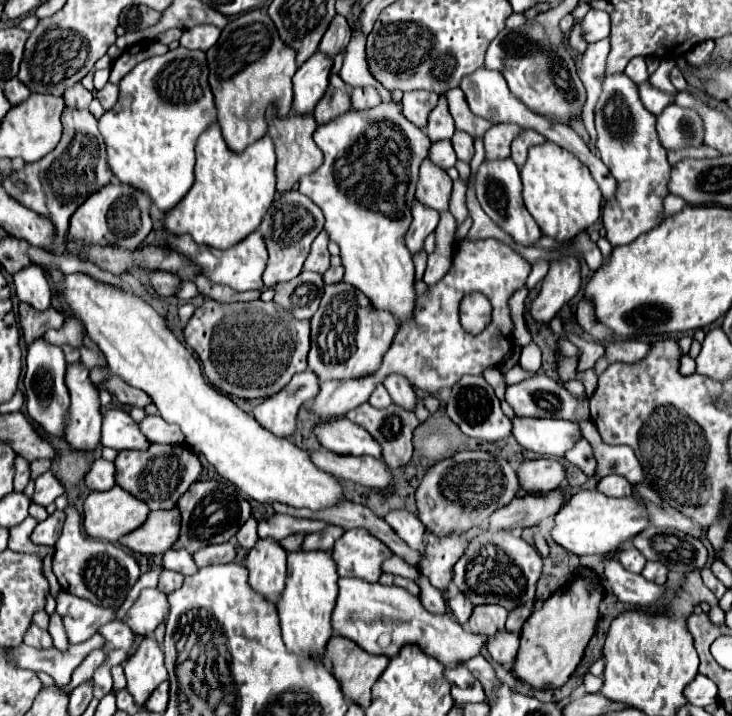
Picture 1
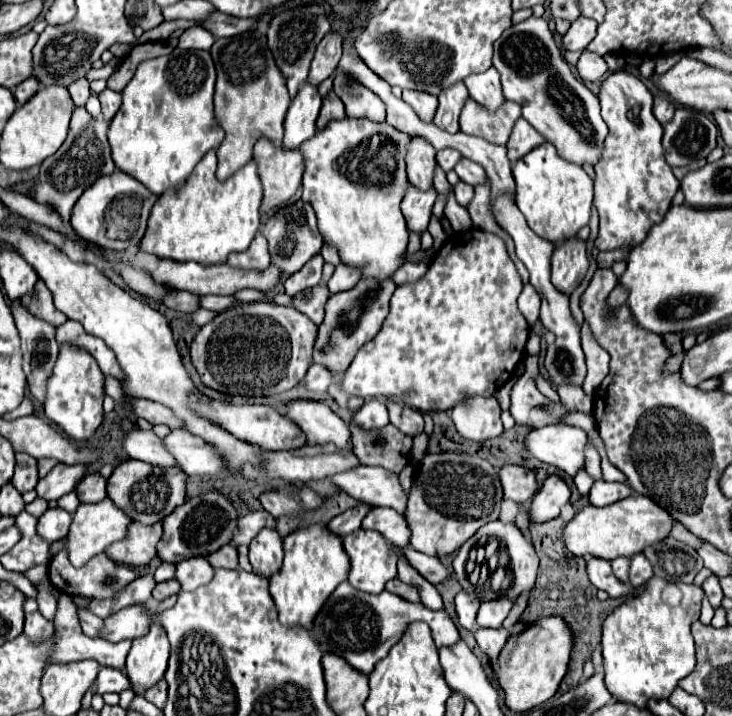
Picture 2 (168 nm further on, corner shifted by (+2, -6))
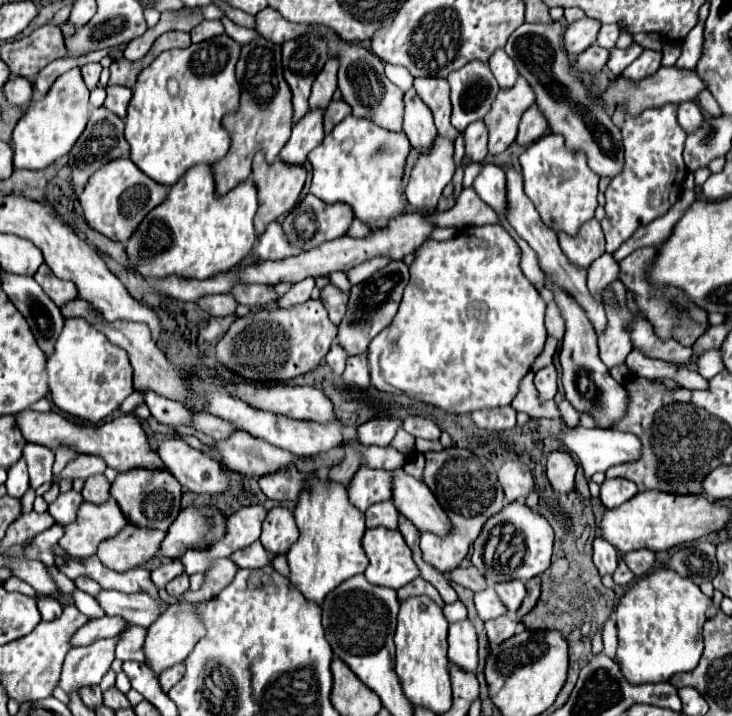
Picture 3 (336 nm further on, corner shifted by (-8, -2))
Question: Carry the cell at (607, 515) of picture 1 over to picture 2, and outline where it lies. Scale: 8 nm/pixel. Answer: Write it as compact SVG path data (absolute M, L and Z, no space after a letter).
M628 496L622 502L610 504L606 508L584 506L566 524L562 538L564 546L574 556L594 556L604 560L614 560L618 556L634 556L658 540L664 540L672 528L672 518L666 510L654 504L646 496Z

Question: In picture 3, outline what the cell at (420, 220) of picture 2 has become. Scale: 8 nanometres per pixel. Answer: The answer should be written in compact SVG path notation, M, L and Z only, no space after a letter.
M438 136L432 150L422 154L414 164L406 186L406 200L416 210L434 210L444 186L452 180L454 170L454 144L450 138Z

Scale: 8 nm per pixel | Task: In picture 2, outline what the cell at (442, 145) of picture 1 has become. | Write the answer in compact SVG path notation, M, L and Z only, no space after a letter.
M444 148L444 150L440 150L438 154L436 154L436 162L438 162L438 166L442 168L442 170L452 170L454 168L454 164L458 162L462 158L462 154L458 152L458 150L452 150L452 148Z

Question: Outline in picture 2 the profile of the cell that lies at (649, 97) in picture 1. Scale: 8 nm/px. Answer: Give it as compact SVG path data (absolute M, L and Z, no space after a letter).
M654 94L654 116L658 118L658 122L668 122L674 114L676 106L662 94Z

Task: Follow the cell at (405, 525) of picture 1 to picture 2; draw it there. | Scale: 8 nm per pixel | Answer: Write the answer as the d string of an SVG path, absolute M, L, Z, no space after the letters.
M372 508L362 520L364 530L380 532L392 546L404 548L410 542L410 530L406 518L392 508Z

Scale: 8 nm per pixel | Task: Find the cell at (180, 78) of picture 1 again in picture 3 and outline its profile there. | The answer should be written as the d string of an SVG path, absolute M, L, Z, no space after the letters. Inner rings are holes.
M222 34L218 38L210 38L206 42L192 44L184 50L166 50L162 52L148 68L144 68L136 80L134 96L128 106L126 116L126 140L130 144L130 158L132 162L152 180L172 186L178 182L186 170L190 170L196 164L214 164L220 158L226 156L230 148L230 136L222 128L222 116L228 112L238 110L238 82L236 82L236 62L240 54L240 44L234 42L228 34ZM176 78L178 82L178 94L170 96L168 92L168 80Z

